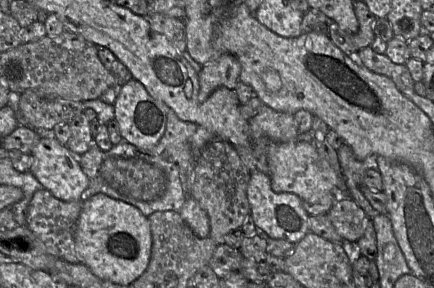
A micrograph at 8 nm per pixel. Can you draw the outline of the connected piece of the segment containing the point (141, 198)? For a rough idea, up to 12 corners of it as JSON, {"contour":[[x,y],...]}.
{"contour":[[169,108],[153,147],[75,155],[104,194],[146,217],[190,197],[198,126]]}

